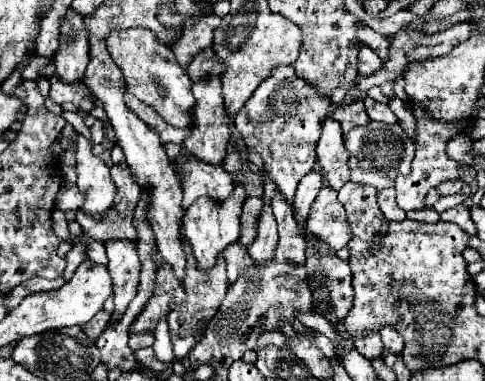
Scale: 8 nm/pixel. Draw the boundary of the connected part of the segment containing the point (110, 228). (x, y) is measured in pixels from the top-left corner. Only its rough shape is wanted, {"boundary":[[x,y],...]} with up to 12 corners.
{"boundary":[[114,146],[112,182],[118,188],[110,212],[78,210],[84,240],[138,242],[134,208],[140,188]]}

